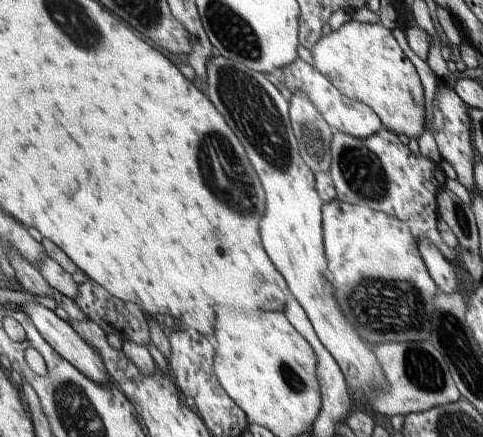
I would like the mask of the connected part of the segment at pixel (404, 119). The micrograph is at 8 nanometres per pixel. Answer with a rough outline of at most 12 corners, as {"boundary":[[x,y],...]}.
{"boundary":[[351,20],[315,69],[390,132],[423,135],[425,91],[390,29]]}

